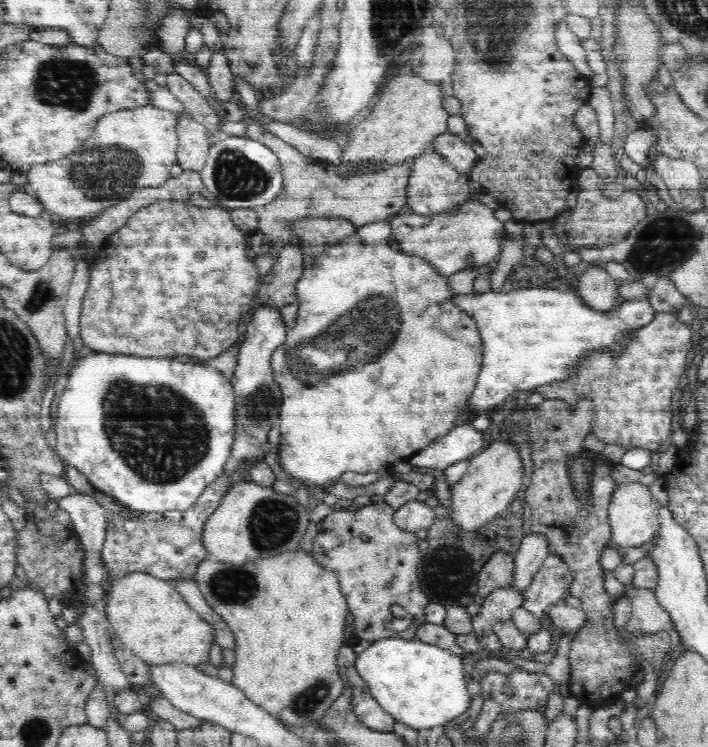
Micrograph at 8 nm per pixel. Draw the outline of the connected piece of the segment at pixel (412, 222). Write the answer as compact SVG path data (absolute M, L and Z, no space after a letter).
M476 198L464 199L456 203L449 211L438 211L428 216L422 214L397 214L391 220L392 238L400 244L400 250L409 255L416 255L428 260L433 266L439 268L444 275L455 274L466 268L483 266L497 259L502 252L502 242L506 237L504 225L494 216L494 210Z

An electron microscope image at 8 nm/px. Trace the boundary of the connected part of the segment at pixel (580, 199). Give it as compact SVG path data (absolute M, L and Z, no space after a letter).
M591 167L582 169L579 174L576 184L579 193L565 224L568 234L564 236L564 240L573 248L602 248L622 242L628 232L646 216L646 205L637 192L625 190L617 199L608 199L602 193L601 181Z

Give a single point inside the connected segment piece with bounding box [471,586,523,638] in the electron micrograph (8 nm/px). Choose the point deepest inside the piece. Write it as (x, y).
(499, 605)

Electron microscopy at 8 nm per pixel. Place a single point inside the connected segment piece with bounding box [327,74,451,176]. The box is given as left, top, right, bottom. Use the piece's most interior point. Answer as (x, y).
(411, 115)

